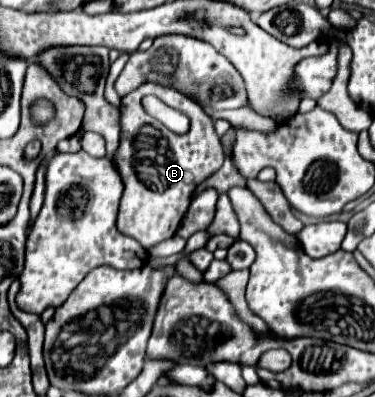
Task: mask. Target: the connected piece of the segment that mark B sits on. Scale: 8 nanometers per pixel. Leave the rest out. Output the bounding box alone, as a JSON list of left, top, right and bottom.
[113,83,225,249]

